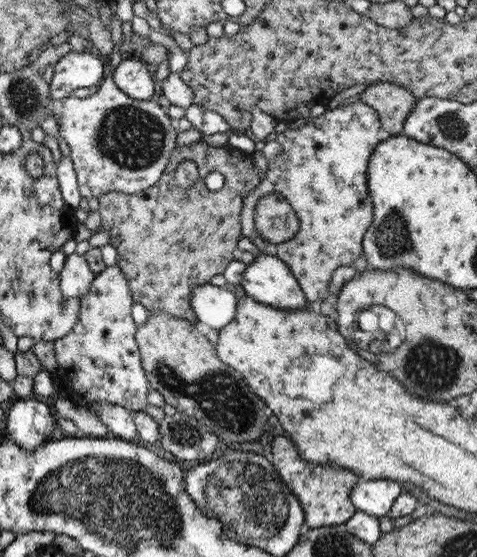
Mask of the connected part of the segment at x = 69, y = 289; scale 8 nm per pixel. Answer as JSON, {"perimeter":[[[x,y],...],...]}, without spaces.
{"perimeter":[[[74,252],[66,255],[62,269],[58,274],[59,288],[62,295],[64,295],[64,299],[66,301],[78,300],[79,297],[86,294],[94,275],[88,269],[82,255]]]}

